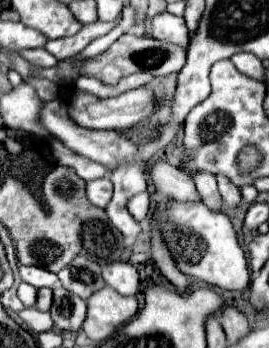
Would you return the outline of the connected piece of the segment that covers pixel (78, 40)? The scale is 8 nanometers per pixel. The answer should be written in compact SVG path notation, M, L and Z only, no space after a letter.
M96 22L96 24L88 24L84 26L78 34L68 36L68 38L58 38L58 40L48 40L46 42L46 50L56 56L58 60L74 56L76 52L82 52L94 38L108 34L116 24L104 24L104 22Z

